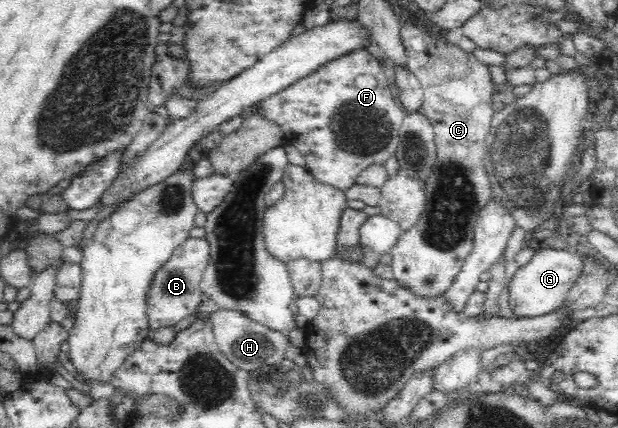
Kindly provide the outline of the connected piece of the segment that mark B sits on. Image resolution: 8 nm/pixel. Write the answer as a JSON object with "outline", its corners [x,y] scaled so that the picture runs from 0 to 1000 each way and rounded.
{"outline":[[[304,554],[283,582],[277,605],[252,633],[244,671],[238,680],[238,738],[243,773],[261,762],[282,762],[288,750],[319,724],[328,699],[324,657],[340,605],[338,561],[335,556]]]}

